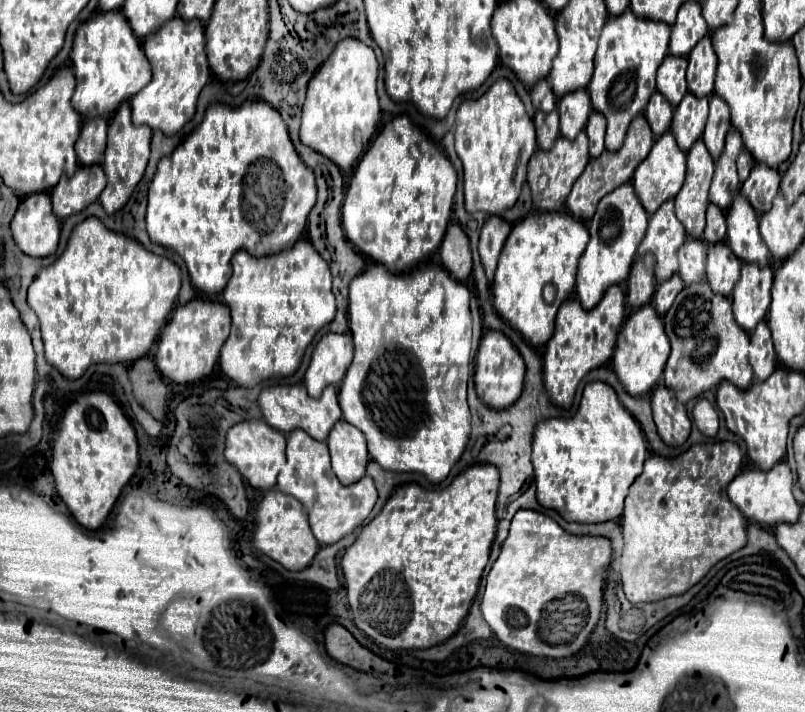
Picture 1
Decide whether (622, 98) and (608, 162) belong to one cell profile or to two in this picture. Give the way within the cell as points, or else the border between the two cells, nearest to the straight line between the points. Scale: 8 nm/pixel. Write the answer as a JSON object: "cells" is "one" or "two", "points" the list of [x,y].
{"cells":"two","points":[[605,150],[608,152],[618,151],[623,144],[631,121],[636,116],[644,114]]}

